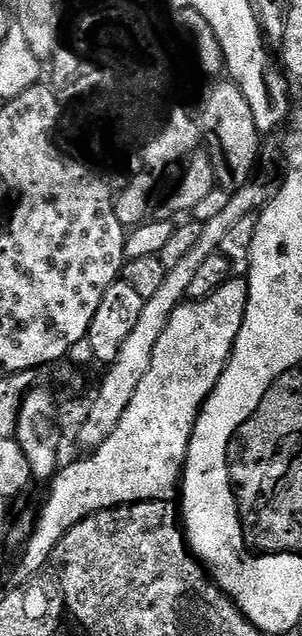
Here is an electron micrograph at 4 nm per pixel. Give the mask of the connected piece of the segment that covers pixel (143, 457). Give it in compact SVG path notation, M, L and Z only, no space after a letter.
M233 276L223 282L213 294L205 298L194 298L180 303L179 308L170 316L162 336L158 336L158 344L154 348L154 356L146 376L142 376L142 384L138 384L138 392L134 392L134 400L130 400L130 408L126 408L122 420L118 420L118 428L110 432L108 439L98 449L91 451L88 458L80 458L68 467L57 469L51 479L52 487L48 490L48 499L36 518L36 527L24 546L24 555L16 566L17 579L32 578L39 575L49 565L52 553L57 544L86 516L96 514L99 510L109 510L115 506L129 506L132 502L167 502L177 497L182 486L184 460L188 456L188 445L192 439L192 430L200 415L200 409L207 402L212 390L222 376L228 357L236 343L238 332L242 328L242 320L246 316L248 303L248 284L243 277Z

